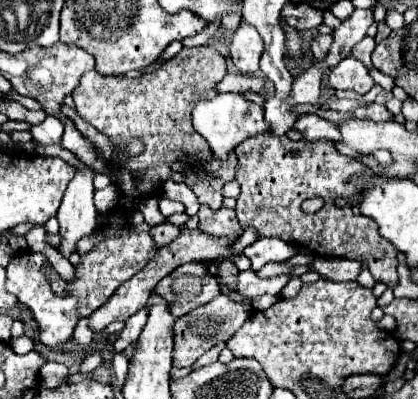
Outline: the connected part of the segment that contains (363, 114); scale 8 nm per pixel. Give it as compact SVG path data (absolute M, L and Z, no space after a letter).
M375 102L371 106L367 106L367 108L357 108L353 112L353 116L357 116L357 118L371 118L375 122L389 122L389 120L393 120L393 114L383 104L375 104Z

